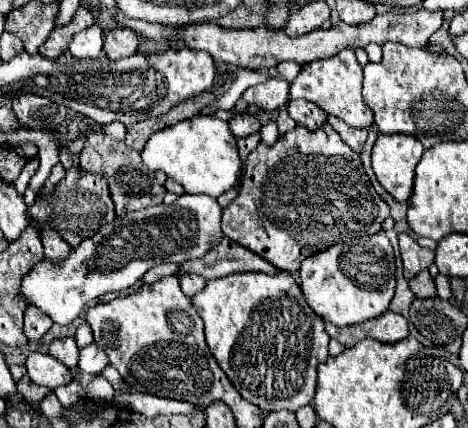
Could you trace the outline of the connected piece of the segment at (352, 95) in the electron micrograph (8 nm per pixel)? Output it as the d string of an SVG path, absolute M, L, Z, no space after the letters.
M345 48L333 58L317 60L301 66L299 76L291 82L291 98L301 98L317 104L325 114L341 118L345 124L353 128L371 128L373 126L373 110L365 104L361 96L363 86L363 68L355 58L355 52Z

